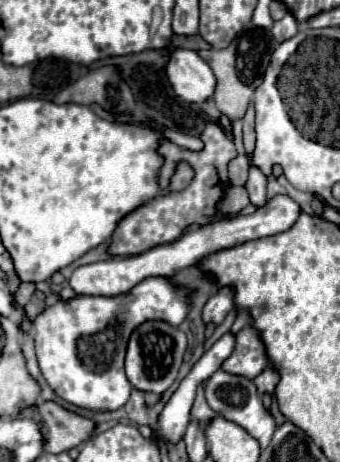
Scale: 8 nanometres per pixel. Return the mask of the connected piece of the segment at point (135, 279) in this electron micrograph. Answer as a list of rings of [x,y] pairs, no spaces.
[[[273,196],[271,200],[267,200],[265,206],[261,206],[251,216],[239,216],[235,220],[219,220],[219,222],[205,224],[201,228],[191,230],[189,234],[185,234],[183,238],[179,238],[173,244],[155,246],[155,248],[151,248],[151,250],[147,250],[139,256],[109,258],[109,260],[103,260],[103,262],[93,262],[93,264],[87,264],[87,266],[79,266],[71,274],[69,286],[77,294],[117,296],[117,294],[123,294],[123,292],[131,290],[135,284],[139,284],[141,280],[145,280],[149,276],[169,276],[175,270],[195,266],[203,256],[207,256],[211,252],[217,252],[221,248],[231,248],[231,246],[237,246],[237,244],[253,240],[253,238],[263,238],[263,236],[273,236],[273,234],[285,232],[287,228],[291,228],[291,224],[295,222],[295,216],[299,216],[299,212],[301,212],[299,204],[293,202],[289,196]]]

